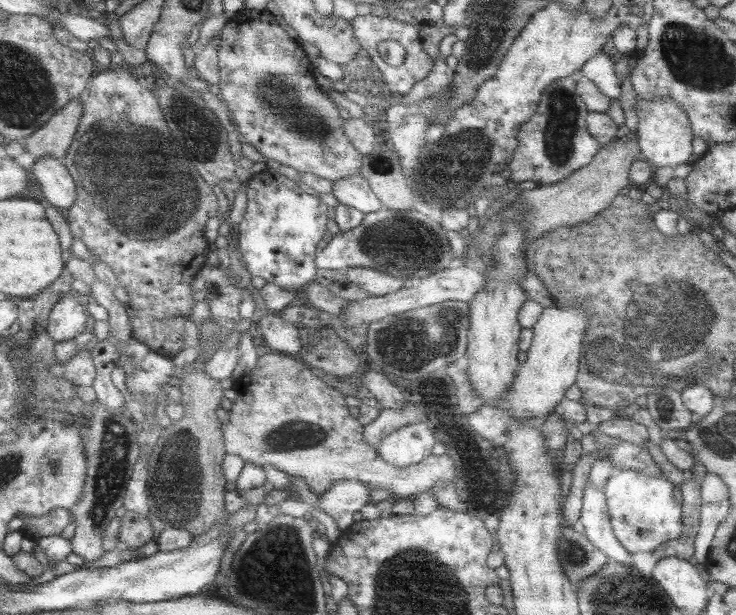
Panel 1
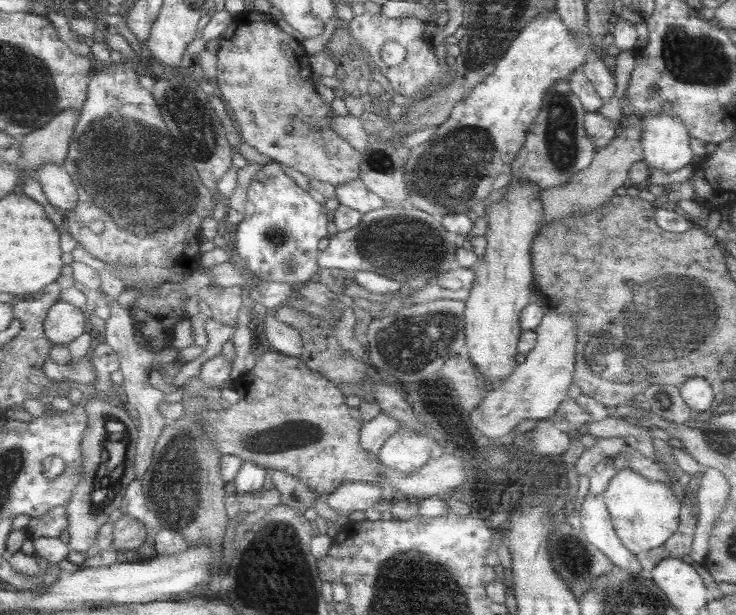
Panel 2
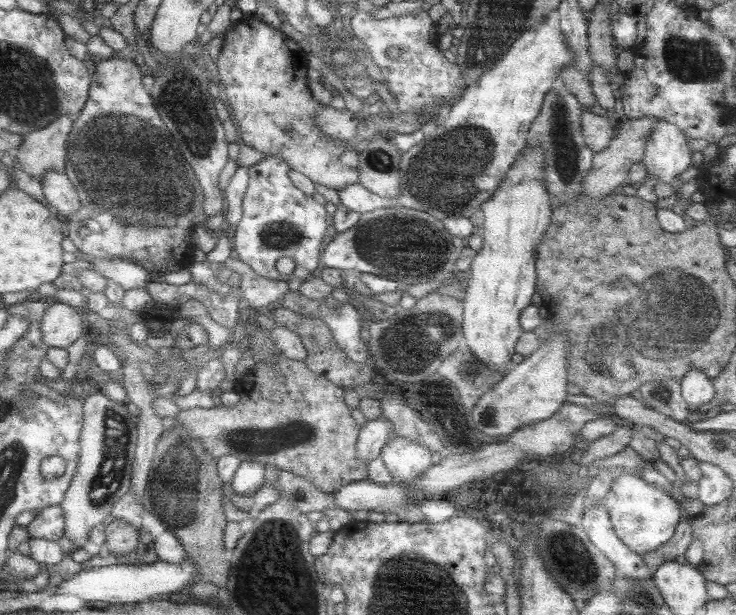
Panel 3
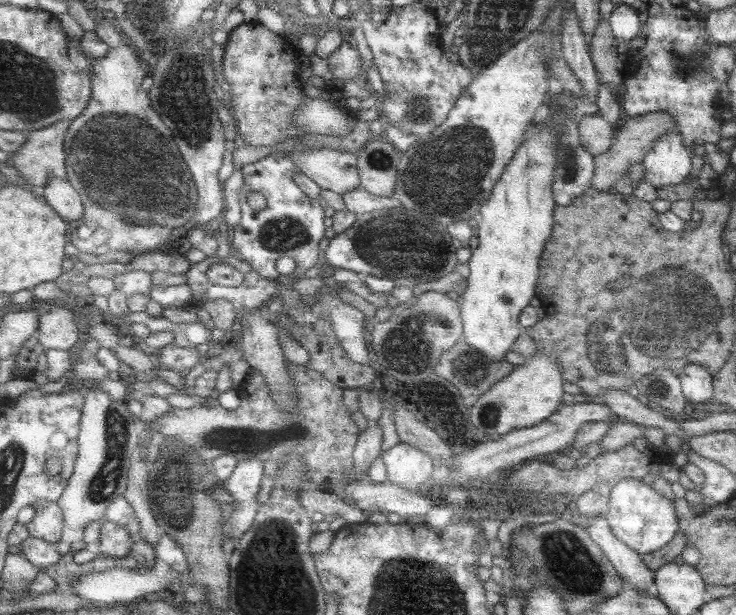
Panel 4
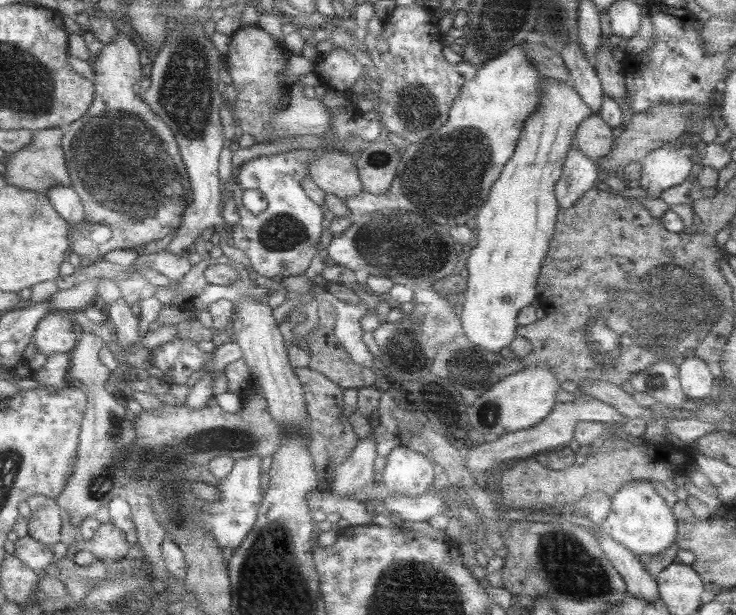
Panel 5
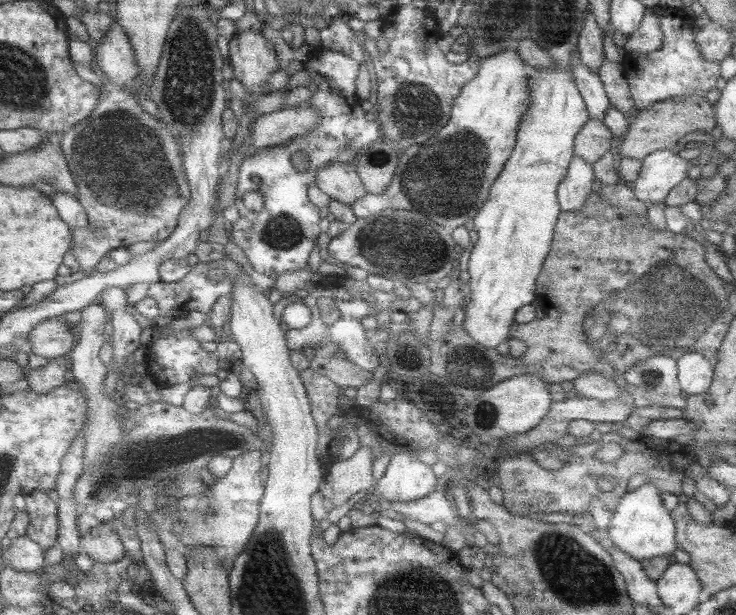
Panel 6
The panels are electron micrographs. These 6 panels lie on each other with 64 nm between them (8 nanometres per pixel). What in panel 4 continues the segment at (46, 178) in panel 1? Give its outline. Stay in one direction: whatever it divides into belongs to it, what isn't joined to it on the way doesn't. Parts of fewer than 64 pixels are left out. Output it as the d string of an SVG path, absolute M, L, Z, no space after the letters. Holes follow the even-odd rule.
M53 176L49 186L45 188L45 198L67 222L75 222L75 220L83 222L85 216L83 196L69 178Z

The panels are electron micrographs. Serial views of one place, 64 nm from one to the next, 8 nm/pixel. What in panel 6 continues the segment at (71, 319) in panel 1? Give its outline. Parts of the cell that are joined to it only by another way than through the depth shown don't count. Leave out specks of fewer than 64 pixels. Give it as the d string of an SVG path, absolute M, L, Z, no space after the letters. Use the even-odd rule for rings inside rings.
M59 318L45 320L31 334L31 350L35 356L41 356L49 362L57 360L65 354L71 356L71 352L75 348L73 334L75 332L71 332L71 328L65 322L61 322Z

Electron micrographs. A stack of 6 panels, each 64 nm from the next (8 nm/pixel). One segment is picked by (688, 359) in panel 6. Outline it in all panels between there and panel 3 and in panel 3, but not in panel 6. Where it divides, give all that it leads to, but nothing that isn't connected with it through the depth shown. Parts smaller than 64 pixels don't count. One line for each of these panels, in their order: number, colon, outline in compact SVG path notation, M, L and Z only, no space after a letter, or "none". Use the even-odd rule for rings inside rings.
3: M687 372L679 384L681 384L681 398L687 402L691 410L703 412L705 406L715 396L713 382L703 372Z
4: M687 364L679 374L679 382L681 394L689 404L705 404L713 396L713 376L701 366Z
5: M687 358L679 366L679 384L687 400L705 400L709 402L713 392L713 376L709 366L697 358Z

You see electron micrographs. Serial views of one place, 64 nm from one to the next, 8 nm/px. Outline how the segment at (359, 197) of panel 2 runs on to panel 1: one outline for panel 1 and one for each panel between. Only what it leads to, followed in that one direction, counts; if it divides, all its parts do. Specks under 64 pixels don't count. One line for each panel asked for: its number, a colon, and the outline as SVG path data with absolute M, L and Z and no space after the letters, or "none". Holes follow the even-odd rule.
1: M355 174L355 176L347 176L343 180L335 180L333 196L337 198L339 204L357 208L365 214L373 214L373 212L379 212L383 208L383 202L373 192L369 180L363 174Z

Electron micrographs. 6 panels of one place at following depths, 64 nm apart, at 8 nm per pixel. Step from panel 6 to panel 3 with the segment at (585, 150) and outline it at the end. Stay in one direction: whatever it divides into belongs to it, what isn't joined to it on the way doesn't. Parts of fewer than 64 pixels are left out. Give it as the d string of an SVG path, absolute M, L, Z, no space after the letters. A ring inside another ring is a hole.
M585 110L581 114L581 136L583 136L583 142L593 152L601 152L601 150L605 150L609 146L615 126L617 126L615 120L597 116L591 110Z

